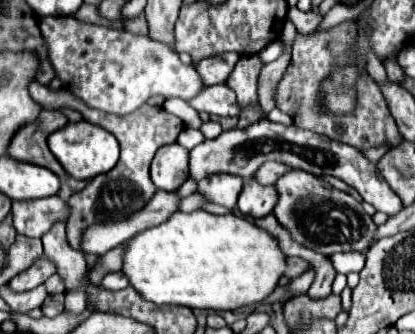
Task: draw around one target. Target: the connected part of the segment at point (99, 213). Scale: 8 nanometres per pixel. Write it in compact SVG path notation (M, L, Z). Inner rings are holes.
M36 80L30 82L28 86L30 96L36 104L40 104L44 110L52 110L52 108L72 108L78 110L84 120L102 126L104 130L112 132L116 136L116 140L120 142L120 160L114 166L114 170L100 174L96 178L92 178L88 182L88 186L76 194L72 194L72 198L68 200L70 204L70 218L66 222L66 232L68 232L68 242L80 250L80 238L84 228L88 228L90 224L96 222L106 222L106 220L122 220L126 216L130 216L132 212L140 210L142 206L146 206L146 202L154 196L156 188L150 180L150 162L156 154L156 150L164 144L174 144L178 134L184 130L184 122L166 112L164 108L152 108L152 106L142 106L140 112L132 112L132 114L124 114L124 116L116 116L116 114L106 114L100 110L92 110L88 108L82 100L74 100L74 96L70 96L70 92L66 90L50 90L48 86L38 84Z

